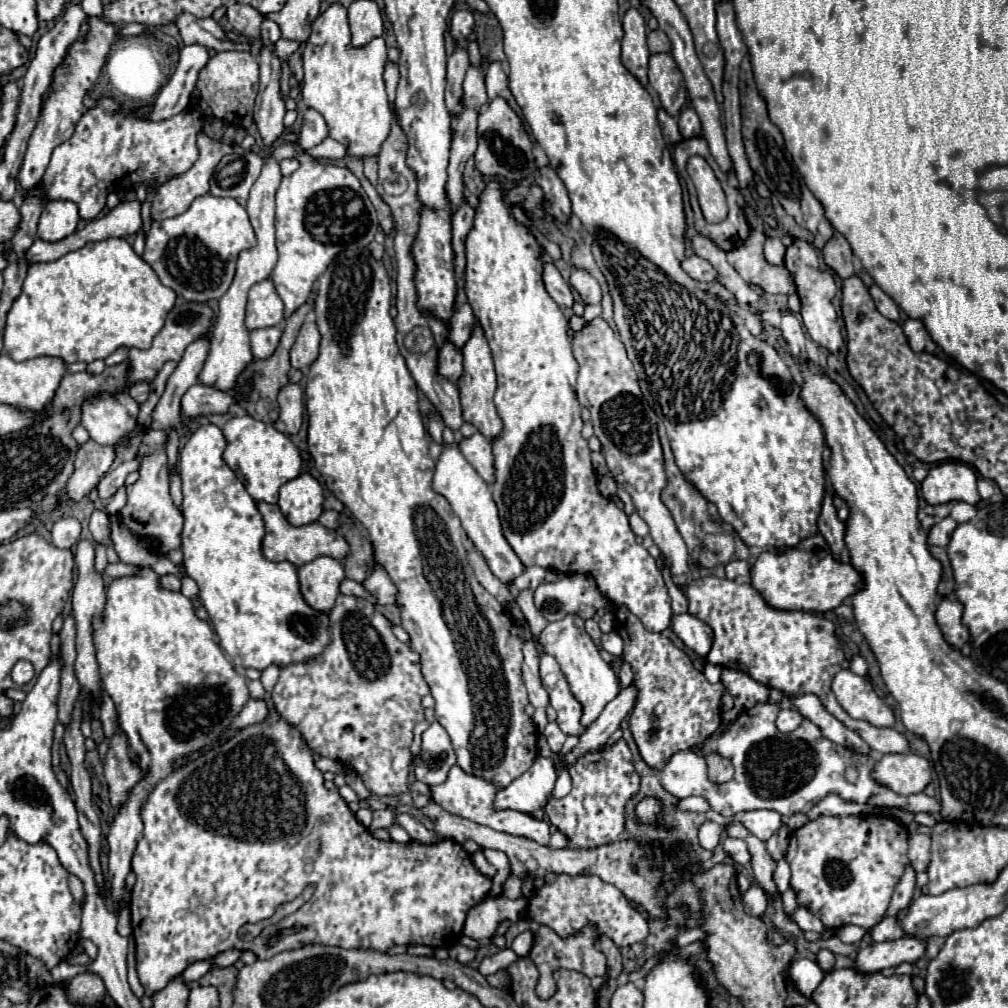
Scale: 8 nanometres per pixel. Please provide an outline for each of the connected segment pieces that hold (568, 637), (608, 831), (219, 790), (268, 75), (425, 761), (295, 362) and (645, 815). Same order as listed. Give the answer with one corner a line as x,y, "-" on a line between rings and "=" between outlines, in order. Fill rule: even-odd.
566,615
562,621
548,623
546,629
534,641
538,645
542,645
544,653
552,655
558,661
562,673
566,675
566,681
570,685
572,695
582,705
582,719
580,721
584,727
590,727
598,719
598,715
602,713
606,703
618,695
620,685
618,685
618,677
616,677
612,665
608,665
600,657
596,645
592,643
590,635
586,633
584,621
578,619
578,615
=
624,739
612,747
598,747
574,761
570,767
572,791
562,799
550,799
544,807
548,821
562,831
578,849
594,849
618,841
624,835
626,803
640,789
640,777
632,763
632,753
=
276,711
268,715
266,723
258,723
258,725
250,725
250,727
240,729
224,745
220,745
216,749
210,749
210,751
202,753
198,759
194,759
194,761
182,765
180,769
172,771
150,793
150,799
146,801
146,807
142,809
142,821
144,821
144,837
138,841
138,847
136,847
134,857
132,857
132,871
136,873
136,885
134,885
132,897
130,897
130,911
132,911
132,929
134,929
134,939
136,939
138,977
140,977
140,983
144,985
148,997
154,991
160,991
162,987
166,987
166,983
170,979
174,979
176,975
180,975
190,963
196,963
196,961
202,961
202,959
212,959
218,953
228,951
228,949
238,949
238,951
250,949
250,951
256,953
258,959
270,959
272,955
276,955
280,951
300,949
300,947
312,945
312,943
336,945
336,947
342,947
342,949
374,949
374,951
386,951
392,945
430,945
430,947
450,949
460,939
462,925
464,925
464,919
466,919
466,911
472,905
480,903
492,887
492,881
474,867
474,863
470,859
470,853
460,843
456,843
452,839
440,839
432,845
430,843
420,843
420,841
396,843
396,841
374,839
370,835
370,831
360,821
356,821
354,813
348,809
348,805
340,797
340,793
330,791
330,789
324,787
324,777
314,767
310,747
306,747
306,741
298,735
298,731
294,731
294,727
290,727
286,721
282,721
-
272,821
278,821
278,837
274,837
270,833
270,823
-
306,885
314,885
314,895
310,897
310,901
304,903
294,915
290,915
290,917
286,917
278,923
280,929
302,927
302,929
296,931
296,939
280,939
272,947
272,945
264,943
264,935
258,935
250,943
242,941
238,937
238,929
240,929
242,923
248,923
248,921
256,923
256,921
262,921
262,919
270,919
278,905
296,899
304,891
=
264,19
262,22
262,42
263,48
259,55
259,87
258,97
256,97
256,103
254,103
254,123
258,125
258,131
260,131
260,137
262,137
262,143
266,145
266,149
278,141
284,133
284,113
286,113
286,101
284,97
280,95
280,59
274,55
274,43
280,39
280,27
270,21
270,19
=
434,721
422,733
422,753
418,767
414,767
416,779
426,785
438,785
446,779
446,771
456,763
456,755
446,729
=
304,323
290,349
290,365
302,371
308,369
318,357
318,347
320,347
320,333
316,323
=
646,797
642,803
638,803
636,813
642,823
656,823
660,817
660,803
652,797

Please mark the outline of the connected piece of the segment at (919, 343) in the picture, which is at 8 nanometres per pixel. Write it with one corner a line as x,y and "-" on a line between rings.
908,319
904,325
904,335
908,339
908,345
912,347
912,351
926,351
926,353
934,353
936,343
930,339
928,331
924,329
924,325
918,319

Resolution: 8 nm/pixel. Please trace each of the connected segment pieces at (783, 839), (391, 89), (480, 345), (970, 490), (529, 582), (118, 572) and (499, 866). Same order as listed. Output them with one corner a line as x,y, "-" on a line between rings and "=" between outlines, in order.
782,827
782,831
774,833
774,835
766,841
766,849
768,849
768,853
770,853
770,857
772,857
774,861
780,861
780,859
784,857
788,839
790,839
790,829
788,829
788,827
=
388,61
386,67
384,67
384,83
386,83
386,93
388,93
388,103
390,103
392,113
396,113
396,109
394,109
394,97
396,97
396,85
398,85
398,79
400,79
398,65
392,63
392,61
=
478,323
474,325
470,339
462,347
462,359
464,359
462,361
464,371
456,383
456,387
460,391
462,417
464,417
464,421
470,421
478,431
482,431
482,435
486,435
492,441
494,437
500,435
502,421
500,421
496,407
494,407
494,401
492,401
494,391
496,391
496,373
494,373
494,365
492,365
492,355
490,355
490,347
488,347
488,341
484,337
484,331
=
958,461
934,465
922,481
922,497
930,505
942,505
948,501
966,501
974,505
980,501
976,473
972,467
=
526,567
526,571
514,581
514,585
522,591
522,589
536,589
542,581
544,581
544,575
546,575
546,569
542,567
=
114,563
114,565
108,565
106,567
106,575
110,577
132,577
132,575
138,575
140,573
140,567
138,565
126,565
126,563
=
484,849
484,855
488,859
488,863
492,863
498,871
500,877
508,877
510,875
510,863
508,863
508,857
502,853
502,851
496,851
496,849

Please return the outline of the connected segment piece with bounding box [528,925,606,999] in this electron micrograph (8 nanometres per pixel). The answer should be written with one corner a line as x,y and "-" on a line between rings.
540,925
540,929
534,933
534,945
532,945
528,957
534,961
534,965
540,971
540,981
538,981
536,991
542,999
548,999
550,995
554,995
552,973
558,969
574,969
574,971
584,973
590,979
596,975
602,975
602,977
606,975
606,957
598,949
598,931
594,925
586,925
584,929
580,929
578,933
572,933
568,937
560,937
550,927

